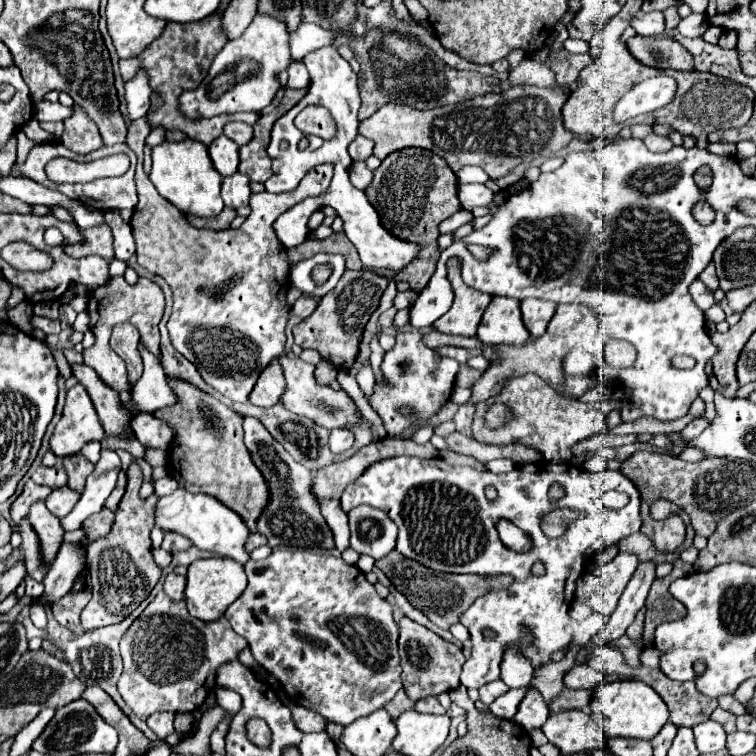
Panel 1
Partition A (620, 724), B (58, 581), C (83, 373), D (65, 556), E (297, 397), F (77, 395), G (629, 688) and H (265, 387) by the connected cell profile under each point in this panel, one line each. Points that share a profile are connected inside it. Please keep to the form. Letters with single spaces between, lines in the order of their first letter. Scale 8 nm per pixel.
A G
B D
C
E
F
H

